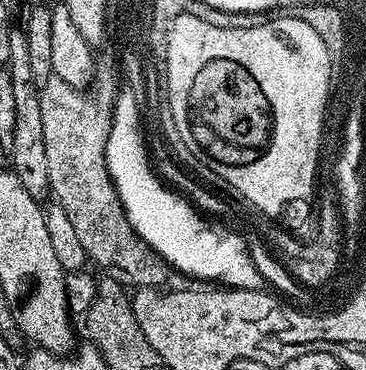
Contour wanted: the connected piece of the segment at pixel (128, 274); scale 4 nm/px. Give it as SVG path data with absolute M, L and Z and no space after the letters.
M104 74L100 90L85 100L81 97L82 90L75 90L66 80L55 76L39 87L50 176L48 189L55 205L66 208L66 216L70 216L78 240L86 248L88 262L95 263L103 277L118 280L125 288L159 290L169 285L170 267L130 224L116 182L107 171L106 144L115 108L116 81L114 74Z

